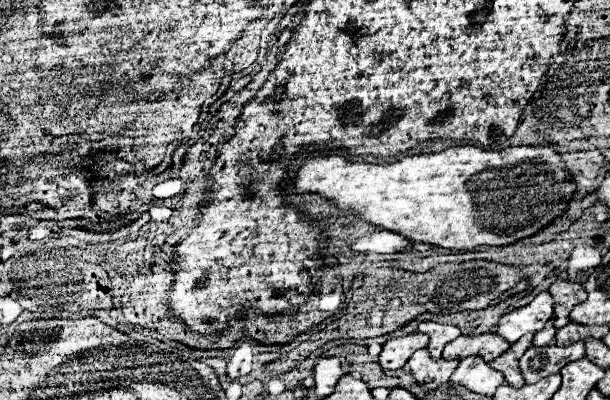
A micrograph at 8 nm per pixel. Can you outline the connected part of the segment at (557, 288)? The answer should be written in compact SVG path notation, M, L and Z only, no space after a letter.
M556 280L552 286L550 286L550 294L554 296L556 304L554 304L554 314L556 314L556 320L554 320L554 326L556 328L562 328L570 322L570 310L584 302L586 300L586 290L582 288L582 284L576 284L576 282L568 282L568 280Z

